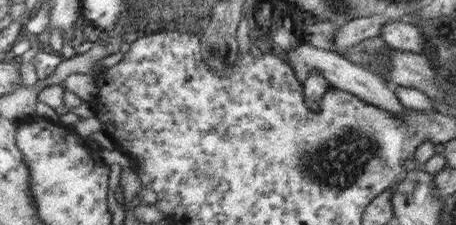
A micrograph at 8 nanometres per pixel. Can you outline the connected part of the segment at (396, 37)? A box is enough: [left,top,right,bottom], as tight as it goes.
[379,20,426,53]

